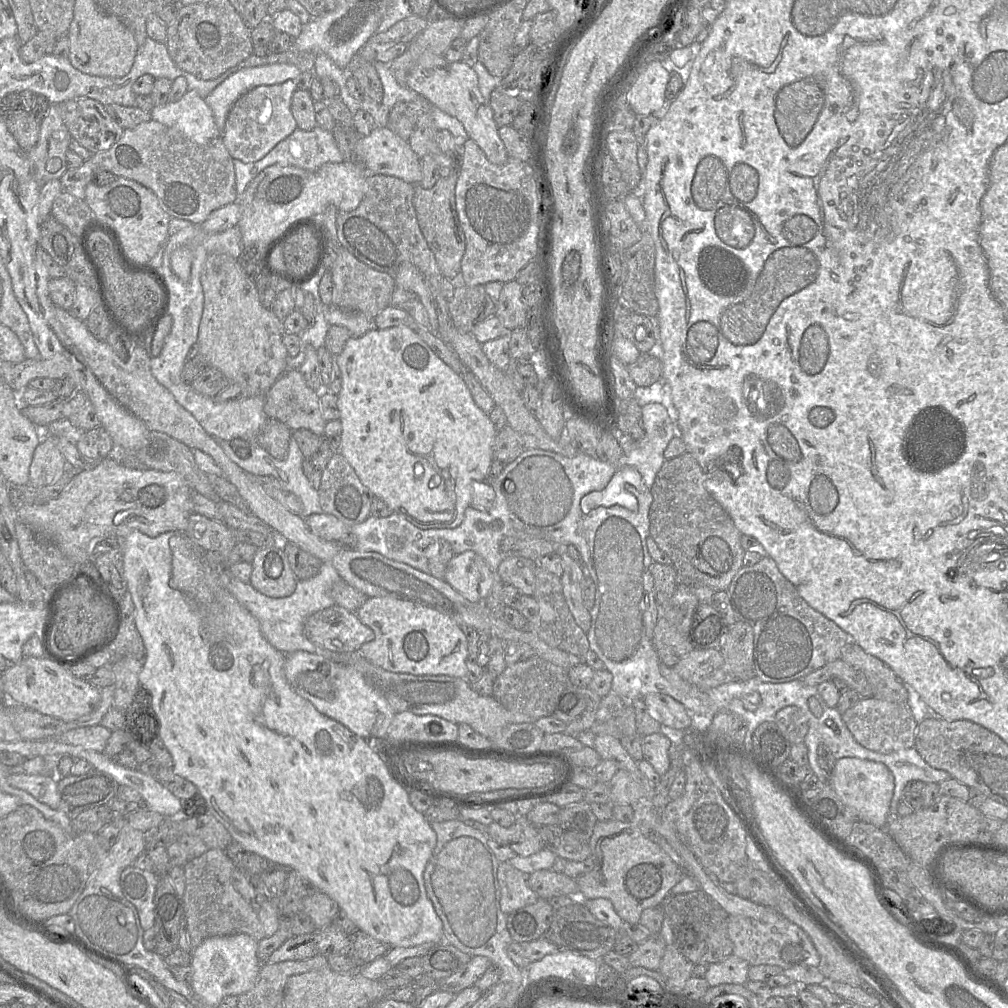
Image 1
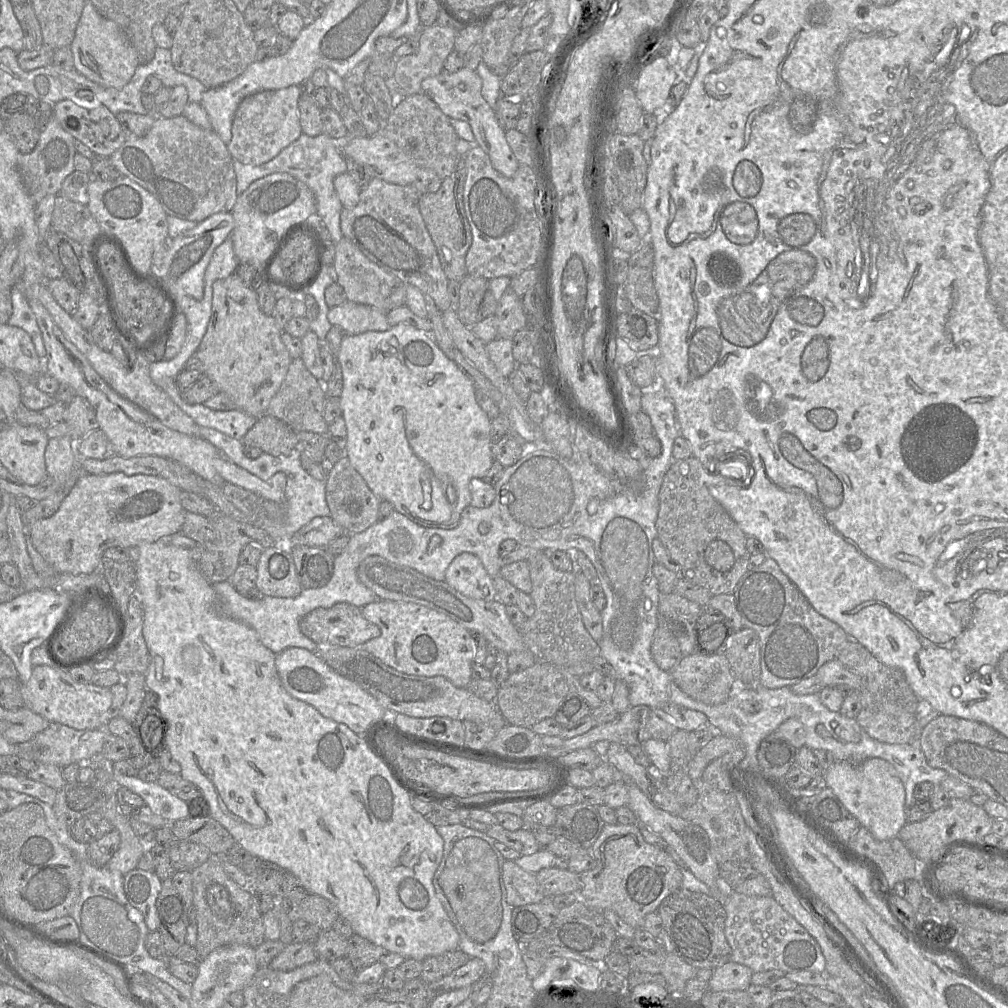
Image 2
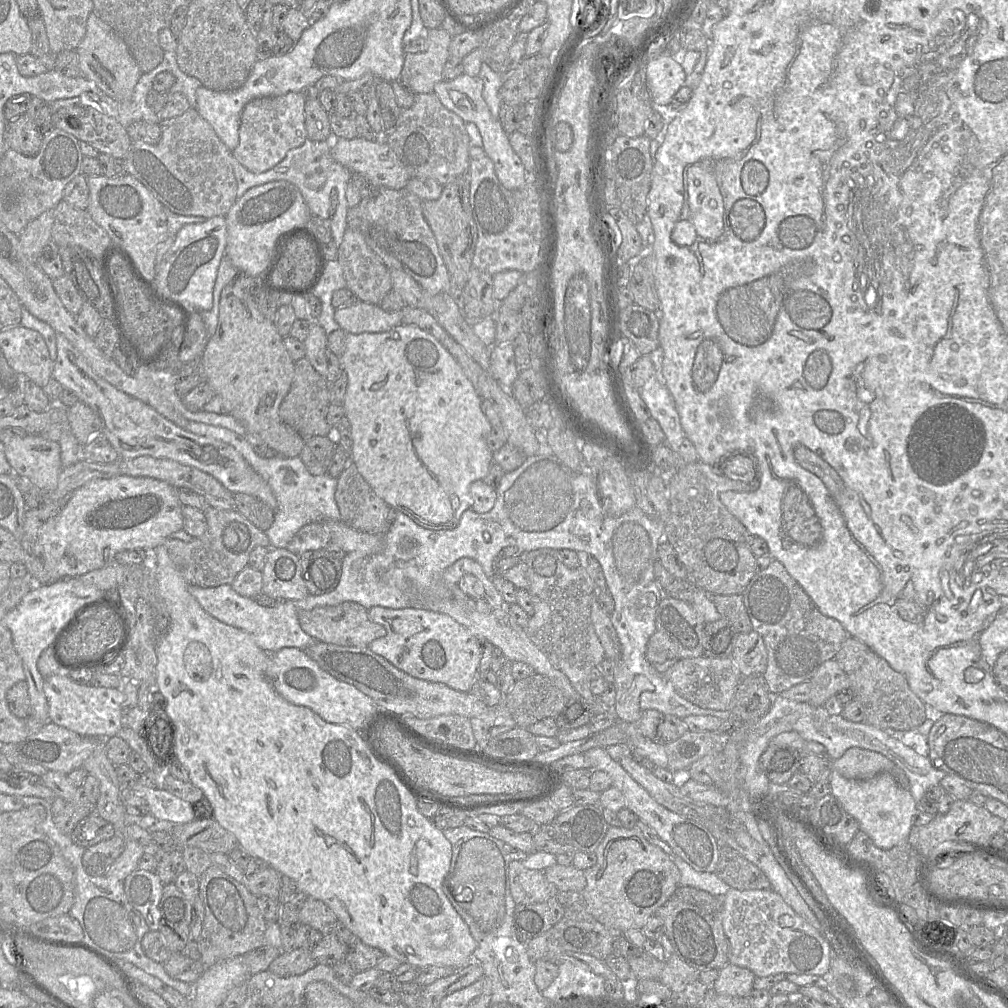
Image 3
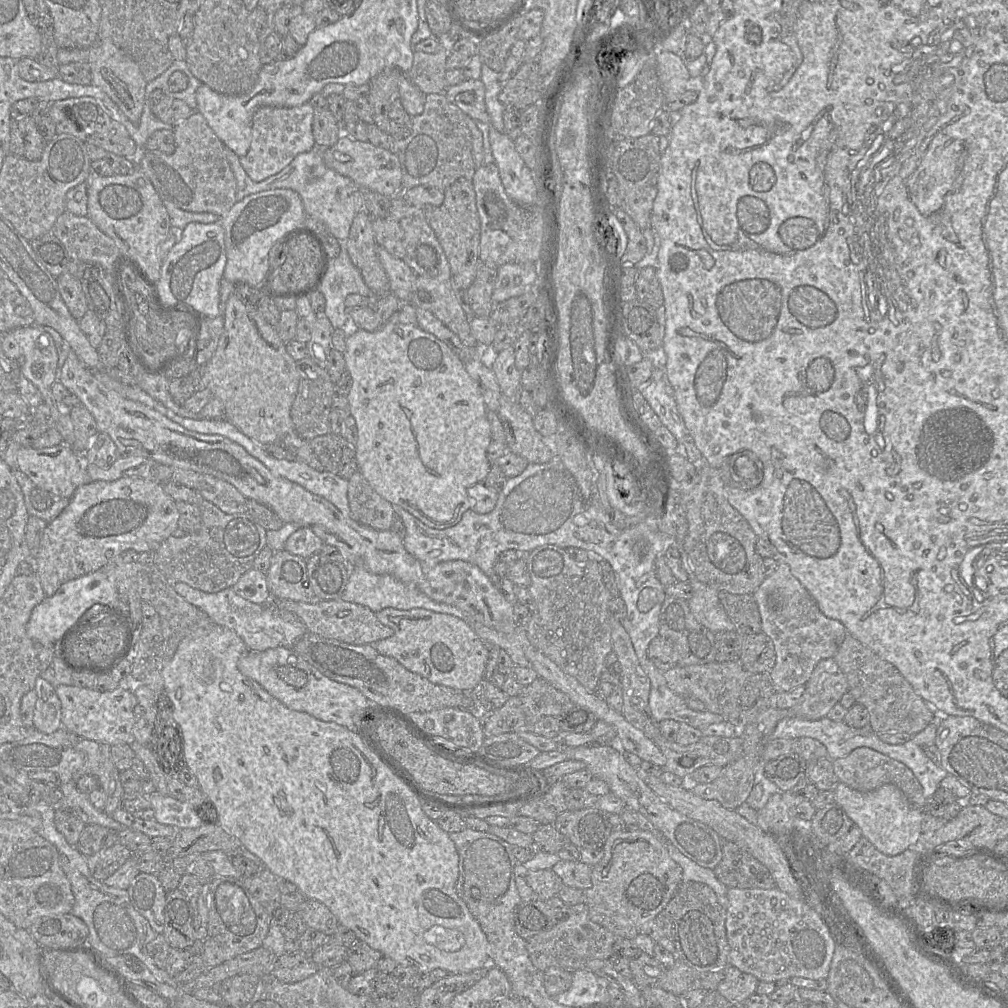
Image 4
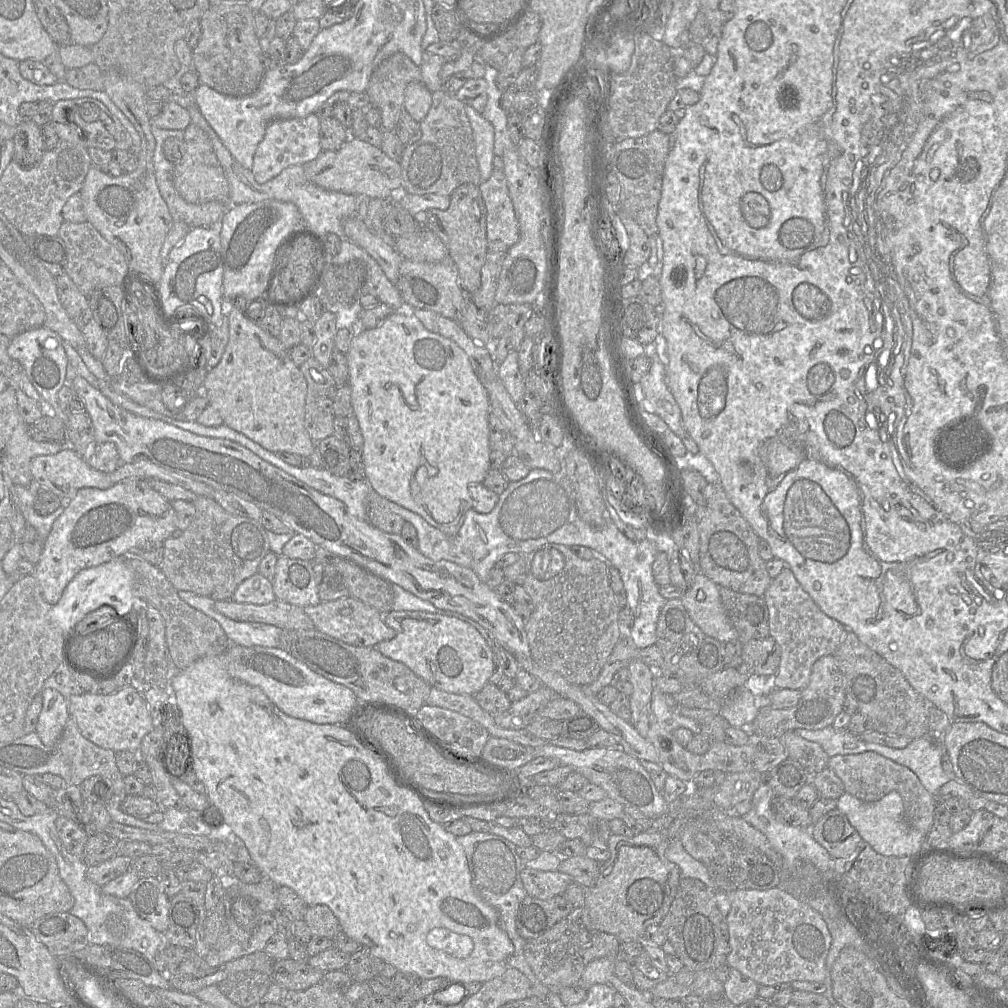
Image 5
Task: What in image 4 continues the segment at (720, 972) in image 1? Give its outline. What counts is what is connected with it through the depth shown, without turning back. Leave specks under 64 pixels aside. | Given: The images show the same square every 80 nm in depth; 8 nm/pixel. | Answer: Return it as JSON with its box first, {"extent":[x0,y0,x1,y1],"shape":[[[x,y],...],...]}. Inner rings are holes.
{"extent":[716,965,758,1002],"shape":[[[727,965],[725,977],[717,985],[716,991],[729,1001],[744,1002],[749,996],[756,993],[758,982],[753,975],[742,972],[732,965]]]}

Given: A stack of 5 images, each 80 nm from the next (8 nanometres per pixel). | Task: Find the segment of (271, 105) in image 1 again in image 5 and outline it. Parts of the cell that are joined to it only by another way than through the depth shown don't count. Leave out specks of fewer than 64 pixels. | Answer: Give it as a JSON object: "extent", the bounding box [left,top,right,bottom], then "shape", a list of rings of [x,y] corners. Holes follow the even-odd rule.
{"extent":[251,113,322,184],"shape":[[[316,113],[303,118],[275,119],[266,127],[253,158],[251,172],[257,183],[263,184],[277,177],[284,169],[315,160],[322,152],[320,144],[320,119]]]}

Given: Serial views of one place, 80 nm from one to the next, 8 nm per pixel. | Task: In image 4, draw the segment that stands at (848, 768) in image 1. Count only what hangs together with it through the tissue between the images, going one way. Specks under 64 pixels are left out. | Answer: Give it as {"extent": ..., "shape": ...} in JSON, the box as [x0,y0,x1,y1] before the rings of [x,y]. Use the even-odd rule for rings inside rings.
{"extent":[834,782,927,856],"shape":[[[840,782],[834,794],[835,802],[859,827],[862,836],[882,854],[896,856],[909,848],[919,848],[921,822],[927,813],[913,807],[894,784],[884,784],[873,791],[860,792]]]}

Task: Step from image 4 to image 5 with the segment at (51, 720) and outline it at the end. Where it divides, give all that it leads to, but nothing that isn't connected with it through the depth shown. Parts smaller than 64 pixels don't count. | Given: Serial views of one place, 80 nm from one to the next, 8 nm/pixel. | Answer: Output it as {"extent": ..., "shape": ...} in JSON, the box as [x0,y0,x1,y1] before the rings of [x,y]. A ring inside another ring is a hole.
{"extent":[36,689,69,746],"shape":[[[43,689],[42,709],[38,717],[36,733],[47,746],[57,745],[69,719],[68,699],[55,689]]]}

